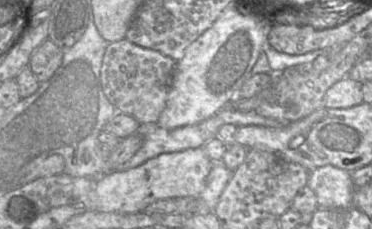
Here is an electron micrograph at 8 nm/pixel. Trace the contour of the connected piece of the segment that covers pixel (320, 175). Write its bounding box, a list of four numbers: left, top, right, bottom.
[307,165,354,209]

